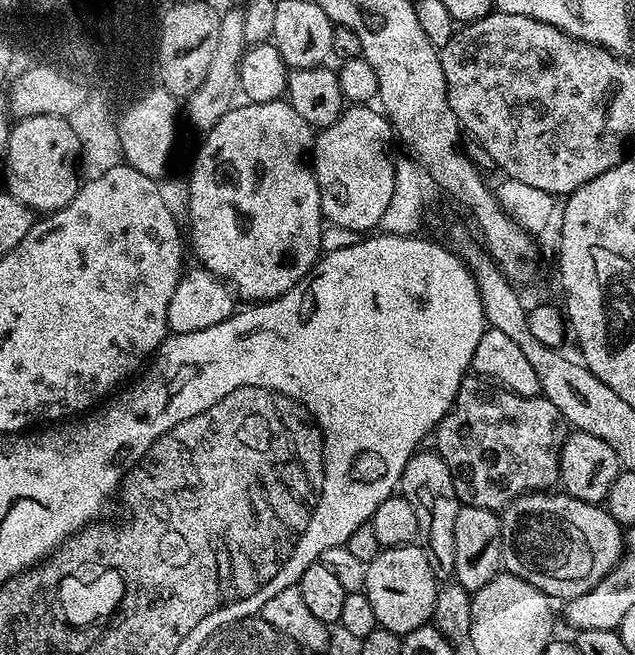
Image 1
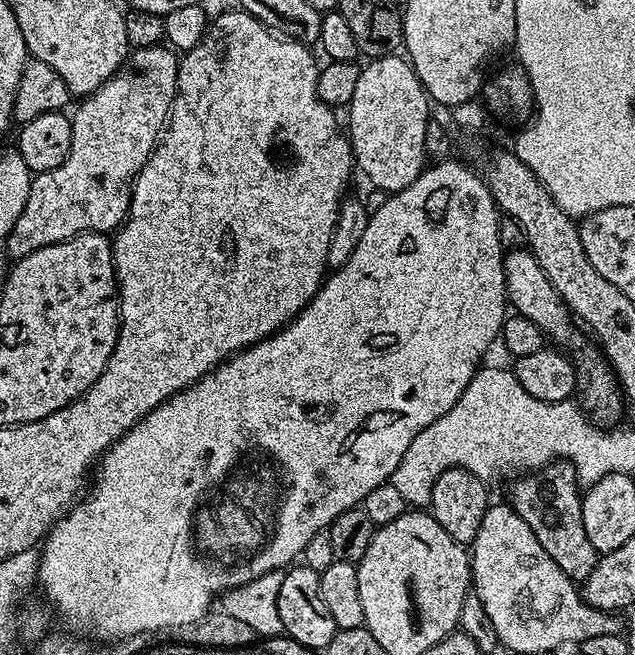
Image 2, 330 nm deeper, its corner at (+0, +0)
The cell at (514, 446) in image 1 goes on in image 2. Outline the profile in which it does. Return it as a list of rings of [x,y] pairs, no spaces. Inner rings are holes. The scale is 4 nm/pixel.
[[[560,458],[531,474],[513,479],[511,484],[511,506],[522,522],[534,530],[534,538],[542,542],[542,550],[546,550],[546,554],[562,566],[571,580],[583,582],[590,570],[594,570],[598,554],[594,546],[590,546],[590,538],[586,538],[586,526],[582,526],[582,488],[575,468],[569,461]]]

